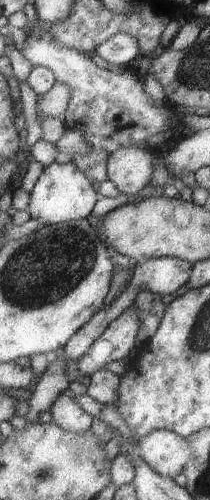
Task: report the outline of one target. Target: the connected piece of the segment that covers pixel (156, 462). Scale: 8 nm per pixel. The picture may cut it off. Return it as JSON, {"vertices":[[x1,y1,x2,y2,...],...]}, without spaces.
{"vertices":[[156,430,144,436,141,441,141,457,152,470,163,477,174,477,182,474,192,458,192,449,186,438,172,431]]}

